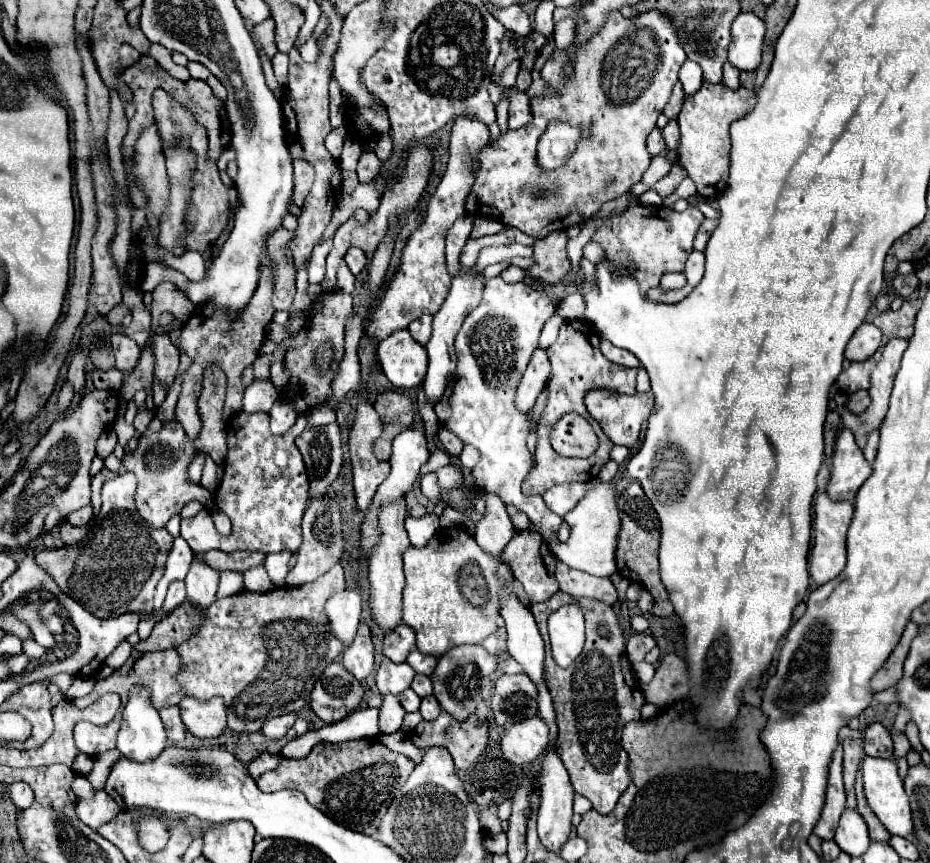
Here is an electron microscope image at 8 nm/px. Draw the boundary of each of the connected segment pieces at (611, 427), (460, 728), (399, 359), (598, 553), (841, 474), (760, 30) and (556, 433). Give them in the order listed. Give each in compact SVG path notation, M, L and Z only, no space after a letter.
M591 391L585 397L585 405L591 413L591 417L605 429L607 437L615 443L615 445L625 445L629 449L633 449L639 441L639 433L643 423L649 419L651 409L653 409L653 393L635 393L635 395L621 395L621 393L607 393L607 391Z
M441 711L435 721L421 721L415 727L415 733L411 733L411 741L419 749L443 745L453 755L457 769L469 769L485 751L487 729L479 727L473 719L457 721L449 713Z
M409 329L395 331L377 347L379 363L387 379L399 389L415 389L423 383L427 373L427 351L409 333Z
M599 479L593 481L593 489L565 515L565 521L571 527L571 537L565 545L557 545L553 553L573 569L587 571L597 577L609 577L617 571L615 565L615 545L617 545L617 503L615 503L615 487L613 483L603 483Z
M843 429L835 443L833 469L827 485L827 495L833 501L853 499L859 487L871 477L871 467L863 457L863 451L857 447L853 433Z
M739 13L731 25L729 63L739 71L755 71L763 53L765 23L755 13Z
M577 413L563 415L549 433L553 449L564 457L588 458L597 449L597 437L591 425Z

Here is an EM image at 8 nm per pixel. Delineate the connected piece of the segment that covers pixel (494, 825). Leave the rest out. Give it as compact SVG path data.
M491 805L491 807L489 807L489 813L481 813L481 815L479 815L481 825L483 825L485 831L491 831L491 833L501 831L501 821L499 821L495 815L497 815L497 805Z

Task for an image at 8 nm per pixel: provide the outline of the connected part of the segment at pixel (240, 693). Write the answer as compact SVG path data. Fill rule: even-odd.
M337 563L329 573L303 587L279 587L261 595L243 591L233 597L217 599L207 611L203 611L203 621L197 633L175 647L181 657L181 669L175 673L175 681L183 687L185 695L197 699L211 699L215 695L221 697L227 707L227 727L237 733L257 733L267 719L297 713L309 703L311 689L329 665L329 657L335 661L343 651L339 641L331 637L323 617L323 603L327 597L343 589L345 575L341 563Z

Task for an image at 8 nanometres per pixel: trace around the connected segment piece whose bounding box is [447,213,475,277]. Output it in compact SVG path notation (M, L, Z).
M467 213L467 215L463 215L463 219L457 219L455 225L447 233L447 271L451 277L455 277L459 271L467 271L461 265L459 255L461 255L461 249L465 247L465 243L469 241L473 221L475 221L475 217Z

